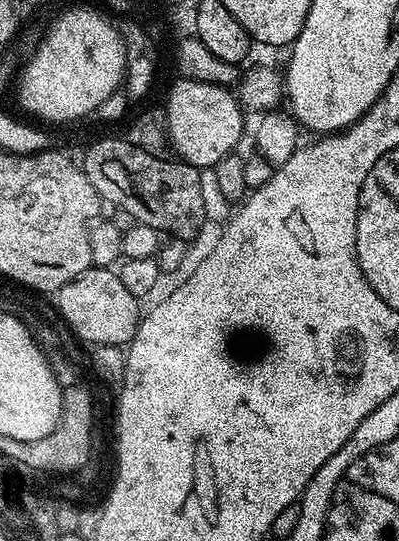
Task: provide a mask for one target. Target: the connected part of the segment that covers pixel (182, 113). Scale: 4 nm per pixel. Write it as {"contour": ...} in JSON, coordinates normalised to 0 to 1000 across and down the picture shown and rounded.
{"contour":[[[466,144],[441,152],[416,181],[411,209],[424,268],[446,283],[439,287],[474,307],[534,311],[546,298],[599,275],[594,270],[607,255],[612,205],[594,179],[564,157]]]}

